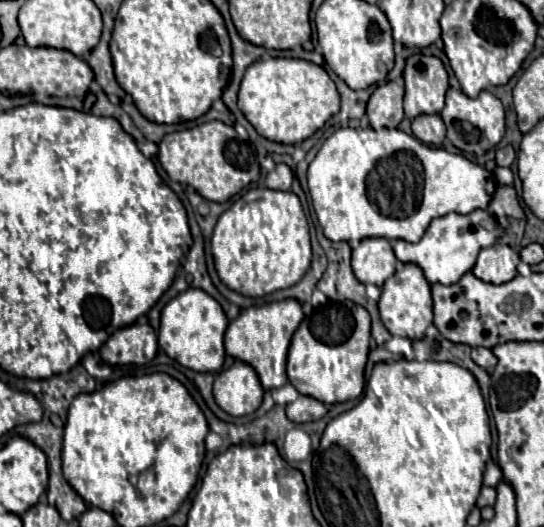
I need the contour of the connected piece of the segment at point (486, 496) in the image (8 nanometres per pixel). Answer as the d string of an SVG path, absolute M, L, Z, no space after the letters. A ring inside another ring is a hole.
M482 487L480 497L478 497L478 507L486 507L486 505L494 505L496 503L496 489L494 487Z

